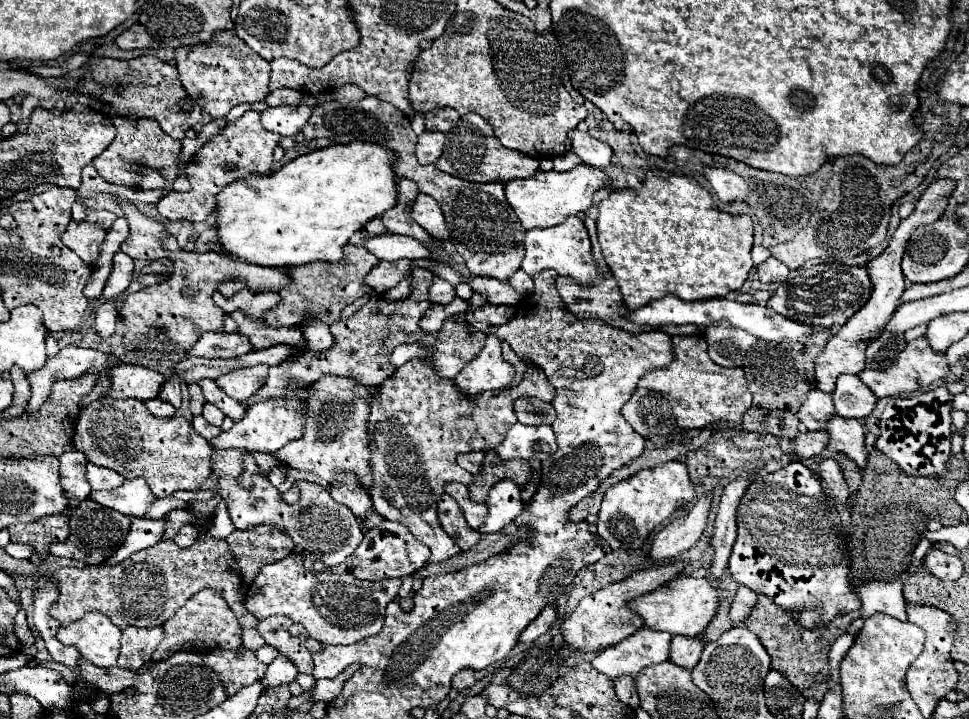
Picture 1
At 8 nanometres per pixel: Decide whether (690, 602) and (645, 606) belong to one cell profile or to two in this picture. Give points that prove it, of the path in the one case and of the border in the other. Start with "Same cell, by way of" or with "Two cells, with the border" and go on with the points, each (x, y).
Same cell, by way of (674, 619)

